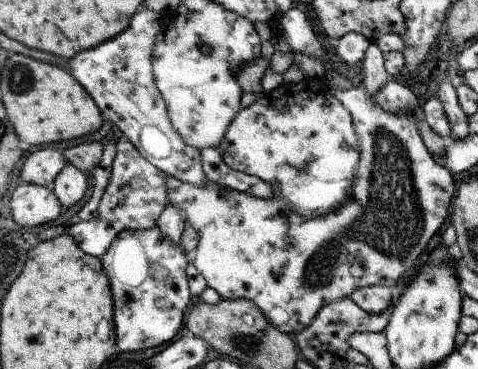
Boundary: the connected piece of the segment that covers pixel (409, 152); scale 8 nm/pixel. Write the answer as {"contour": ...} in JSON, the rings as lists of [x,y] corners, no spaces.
{"contour":[[[363,80],[350,90],[331,88],[331,92],[350,110],[360,150],[352,200],[342,208],[308,220],[292,212],[284,200],[276,197],[250,196],[208,179],[202,186],[196,186],[174,176],[164,176],[168,204],[180,208],[186,216],[186,224],[199,234],[191,261],[207,286],[214,288],[221,298],[251,300],[259,305],[274,328],[280,328],[291,337],[308,328],[323,306],[348,298],[358,288],[374,285],[394,288],[400,278],[416,274],[420,270],[418,260],[432,236],[442,228],[456,189],[453,173],[438,164],[426,148],[417,118],[412,114],[390,114],[382,110],[366,92]]]}

